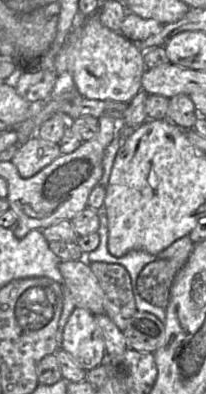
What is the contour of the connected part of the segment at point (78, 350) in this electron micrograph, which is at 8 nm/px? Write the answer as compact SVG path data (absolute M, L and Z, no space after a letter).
M76 307L64 327L61 348L86 372L103 364L107 355L95 315Z

